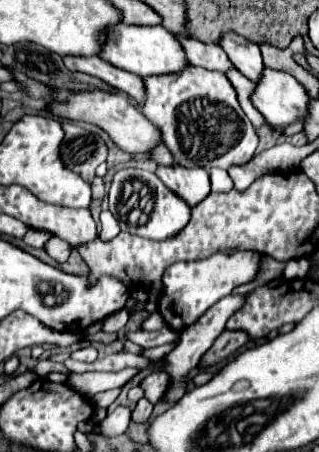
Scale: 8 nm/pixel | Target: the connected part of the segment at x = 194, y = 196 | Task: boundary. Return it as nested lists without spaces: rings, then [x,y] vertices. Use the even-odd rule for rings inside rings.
[[[158,165],[156,175],[160,181],[176,193],[188,207],[196,207],[210,193],[210,179],[206,169],[186,169],[186,167],[164,167]]]

